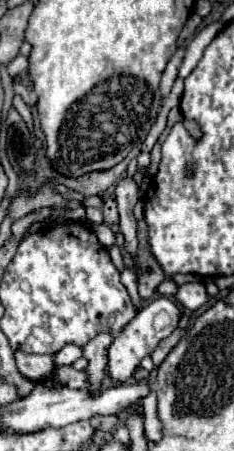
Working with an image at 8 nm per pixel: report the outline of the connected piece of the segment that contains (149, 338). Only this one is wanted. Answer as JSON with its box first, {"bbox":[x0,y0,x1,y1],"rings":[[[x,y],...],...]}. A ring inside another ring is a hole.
{"bbox":[109,297,181,383],"rings":[[[157,297],[157,299],[151,301],[147,307],[143,307],[143,311],[137,313],[131,323],[127,323],[127,325],[123,327],[123,331],[113,339],[113,343],[111,343],[111,347],[109,347],[109,375],[111,375],[113,383],[127,381],[127,379],[133,375],[133,371],[135,371],[135,367],[141,363],[141,359],[143,359],[145,355],[151,355],[151,351],[159,345],[159,341],[165,339],[165,337],[169,337],[169,335],[175,331],[177,321],[179,321],[179,315],[181,315],[181,311],[177,309],[177,305],[175,305],[171,299],[167,299],[167,297]],[[163,313],[165,313],[169,319],[167,319],[167,321],[155,321],[157,315],[163,315]]]}

